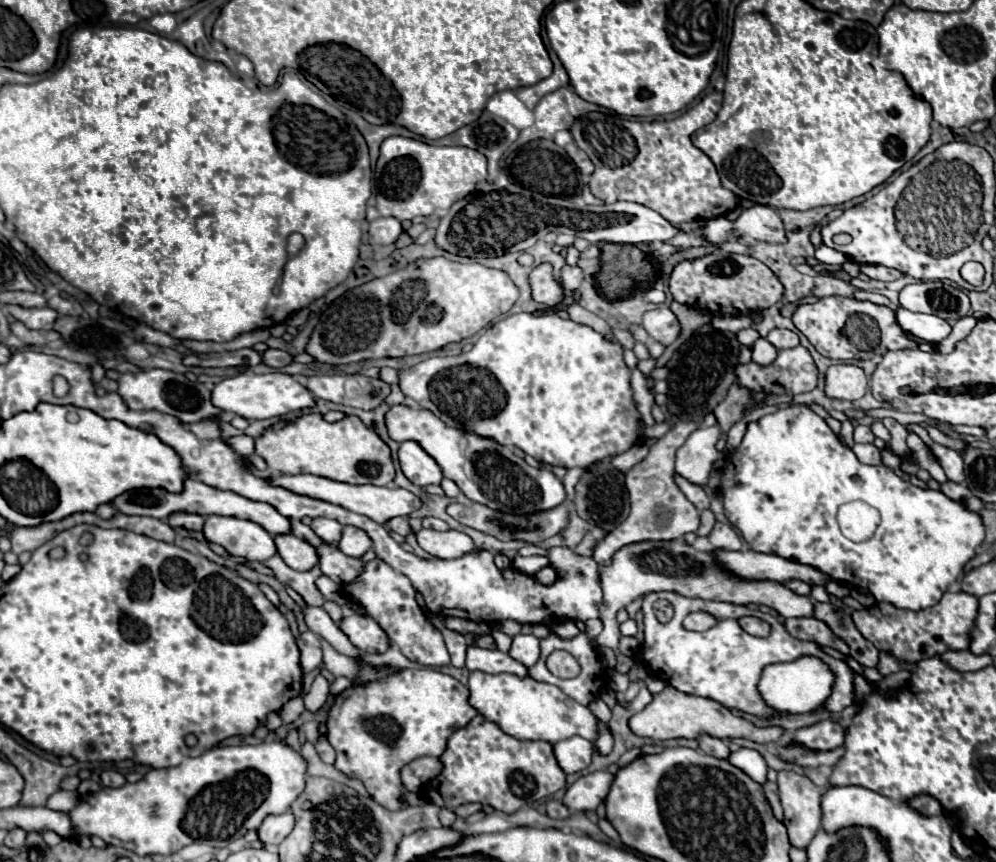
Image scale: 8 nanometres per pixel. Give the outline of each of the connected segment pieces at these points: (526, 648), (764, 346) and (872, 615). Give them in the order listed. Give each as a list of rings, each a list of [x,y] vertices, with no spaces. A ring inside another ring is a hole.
[[[517,634],[513,636],[513,642],[507,654],[511,654],[513,660],[529,668],[539,660],[539,640],[533,634]]]
[[[759,338],[755,344],[753,344],[753,360],[761,366],[767,366],[771,364],[773,360],[777,358],[777,348],[771,346],[771,342],[767,342],[765,338]]]
[[[945,592],[943,598],[925,610],[897,610],[887,604],[875,604],[871,608],[855,610],[853,622],[859,632],[873,642],[877,650],[887,650],[901,660],[917,662],[921,658],[929,658],[935,654],[943,654],[949,650],[963,652],[969,650],[971,644],[971,626],[975,626],[975,614],[979,610],[979,600],[965,592]]]

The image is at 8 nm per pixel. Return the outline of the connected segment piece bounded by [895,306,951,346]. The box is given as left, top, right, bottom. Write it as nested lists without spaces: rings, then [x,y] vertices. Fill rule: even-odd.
[[[897,306],[895,318],[903,332],[915,336],[917,340],[929,342],[933,346],[937,346],[941,340],[945,340],[951,334],[951,326],[943,318],[933,314],[915,314],[915,312],[903,310],[903,306]]]

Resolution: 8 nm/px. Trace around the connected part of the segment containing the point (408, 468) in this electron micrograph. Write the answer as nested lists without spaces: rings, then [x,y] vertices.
[[[403,442],[399,446],[399,466],[403,474],[417,486],[439,484],[443,478],[437,462],[417,442]]]

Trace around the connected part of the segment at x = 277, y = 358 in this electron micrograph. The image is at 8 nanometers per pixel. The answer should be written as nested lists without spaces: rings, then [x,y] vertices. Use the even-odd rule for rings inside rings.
[[[269,348],[269,350],[263,352],[263,362],[267,366],[273,366],[273,368],[283,368],[283,366],[293,362],[293,356],[289,352],[285,352],[285,350],[271,350]]]

